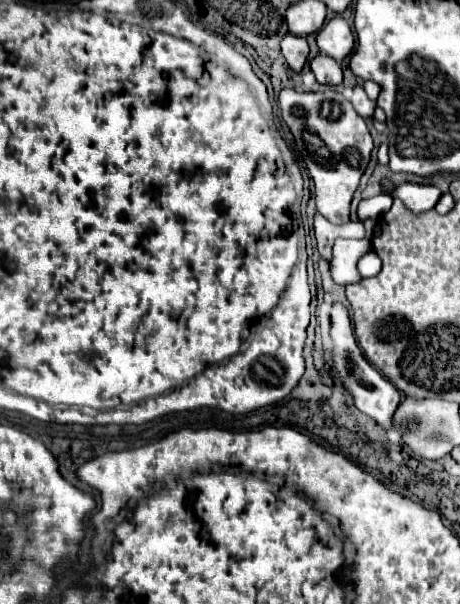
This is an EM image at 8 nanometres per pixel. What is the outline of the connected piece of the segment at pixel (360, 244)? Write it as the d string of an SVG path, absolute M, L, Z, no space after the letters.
M337 239L333 246L331 278L338 284L353 284L361 280L357 262L371 250L371 241L361 239Z

